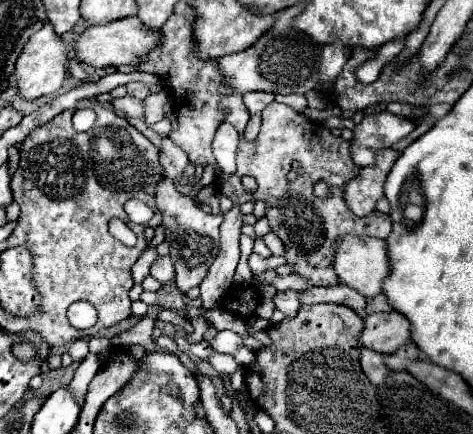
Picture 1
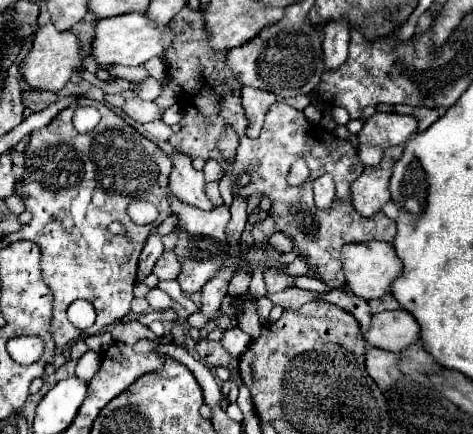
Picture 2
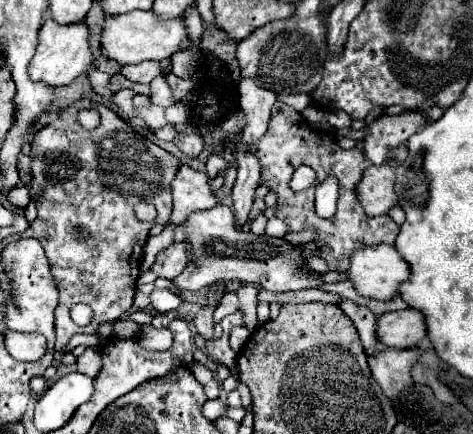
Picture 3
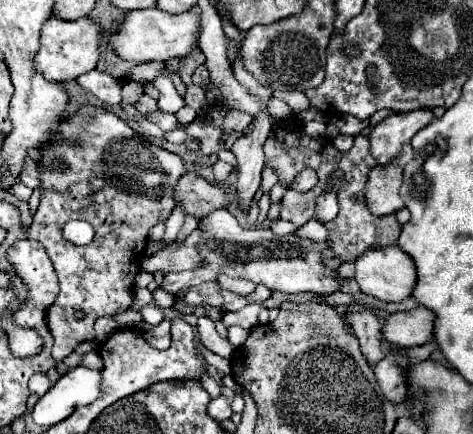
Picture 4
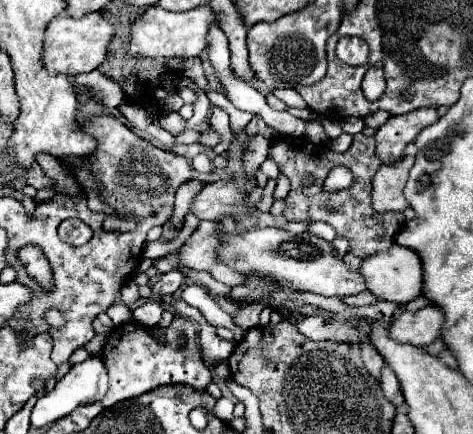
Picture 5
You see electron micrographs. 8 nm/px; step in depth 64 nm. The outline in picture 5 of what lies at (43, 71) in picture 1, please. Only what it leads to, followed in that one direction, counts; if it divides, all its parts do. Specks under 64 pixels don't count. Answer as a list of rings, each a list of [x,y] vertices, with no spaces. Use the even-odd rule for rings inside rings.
[[[90,12],[82,18],[72,18],[66,14],[60,14],[52,24],[48,24],[48,34],[44,40],[44,66],[52,74],[82,74],[96,70],[106,54],[108,44],[116,34],[116,26],[106,18],[102,12]]]

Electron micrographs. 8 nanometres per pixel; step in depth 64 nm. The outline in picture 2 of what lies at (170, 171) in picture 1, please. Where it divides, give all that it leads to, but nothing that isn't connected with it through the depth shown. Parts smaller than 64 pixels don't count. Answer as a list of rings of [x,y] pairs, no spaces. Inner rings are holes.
[[[172,154],[174,160],[174,168],[172,168],[172,176],[170,176],[170,192],[184,204],[202,208],[202,210],[210,210],[212,202],[206,196],[206,182],[204,182],[204,174],[192,168],[192,160],[184,154]]]

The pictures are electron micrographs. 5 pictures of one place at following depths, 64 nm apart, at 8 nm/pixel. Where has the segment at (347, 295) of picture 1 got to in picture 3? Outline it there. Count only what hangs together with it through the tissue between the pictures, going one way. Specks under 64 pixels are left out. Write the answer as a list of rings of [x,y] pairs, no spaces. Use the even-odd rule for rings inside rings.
[[[344,300],[340,304],[340,308],[354,322],[354,326],[356,326],[356,330],[360,334],[364,352],[368,356],[374,356],[378,352],[378,344],[380,344],[378,336],[376,336],[376,314],[372,314],[364,306],[356,306],[352,300]]]

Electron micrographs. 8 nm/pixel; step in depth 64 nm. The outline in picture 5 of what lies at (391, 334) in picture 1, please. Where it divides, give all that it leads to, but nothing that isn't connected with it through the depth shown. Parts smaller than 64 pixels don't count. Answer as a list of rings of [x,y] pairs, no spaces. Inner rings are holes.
[[[426,306],[416,312],[404,312],[394,324],[390,324],[390,334],[394,340],[414,346],[432,344],[444,328],[444,312],[438,306]]]

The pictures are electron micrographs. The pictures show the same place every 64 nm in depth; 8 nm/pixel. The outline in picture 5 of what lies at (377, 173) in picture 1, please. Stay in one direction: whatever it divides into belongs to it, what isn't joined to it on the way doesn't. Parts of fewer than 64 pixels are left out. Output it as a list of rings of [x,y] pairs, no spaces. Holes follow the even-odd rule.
[[[408,144],[400,164],[382,166],[372,178],[372,206],[378,212],[404,212],[410,206],[404,198],[404,186],[408,182],[408,172],[414,166],[416,152],[416,144]]]

